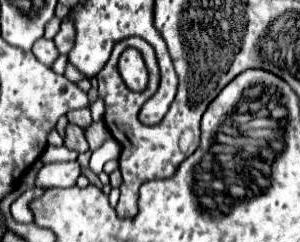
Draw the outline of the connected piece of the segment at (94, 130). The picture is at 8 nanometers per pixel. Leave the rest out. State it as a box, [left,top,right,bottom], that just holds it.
[85,122,109,150]

